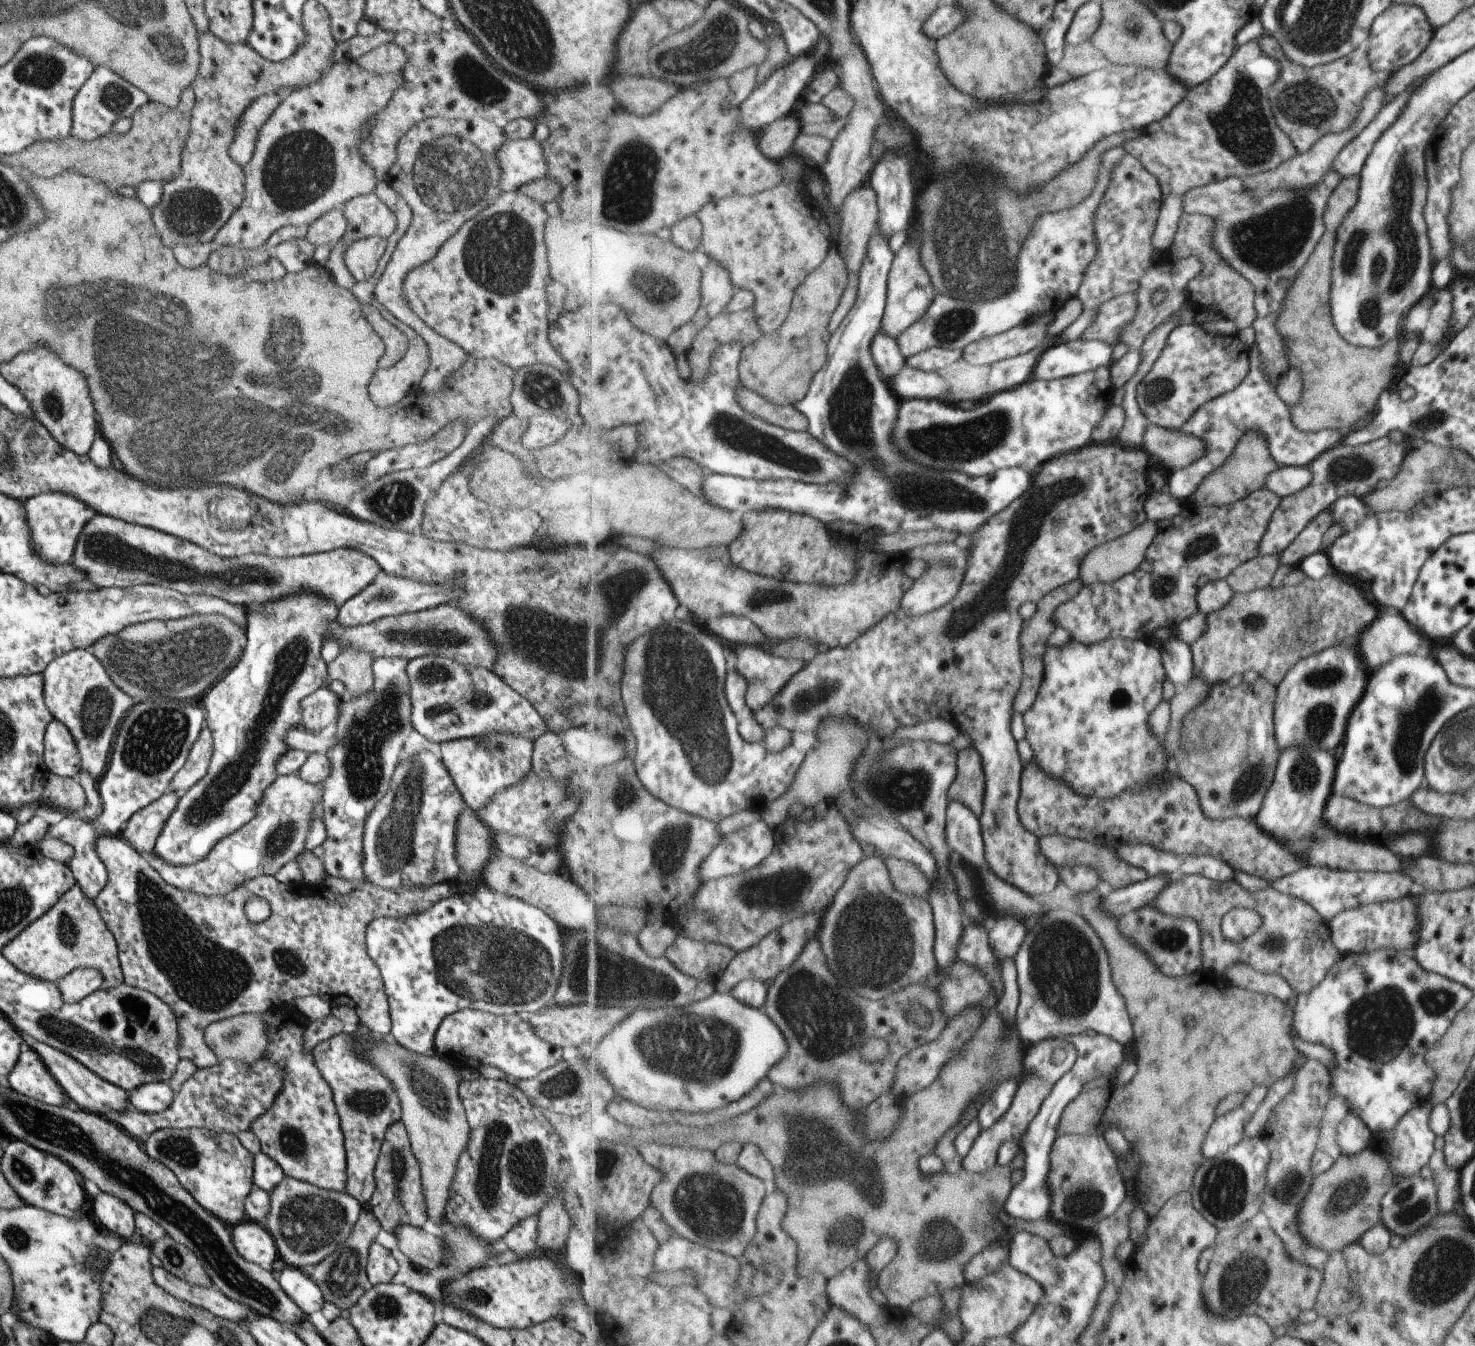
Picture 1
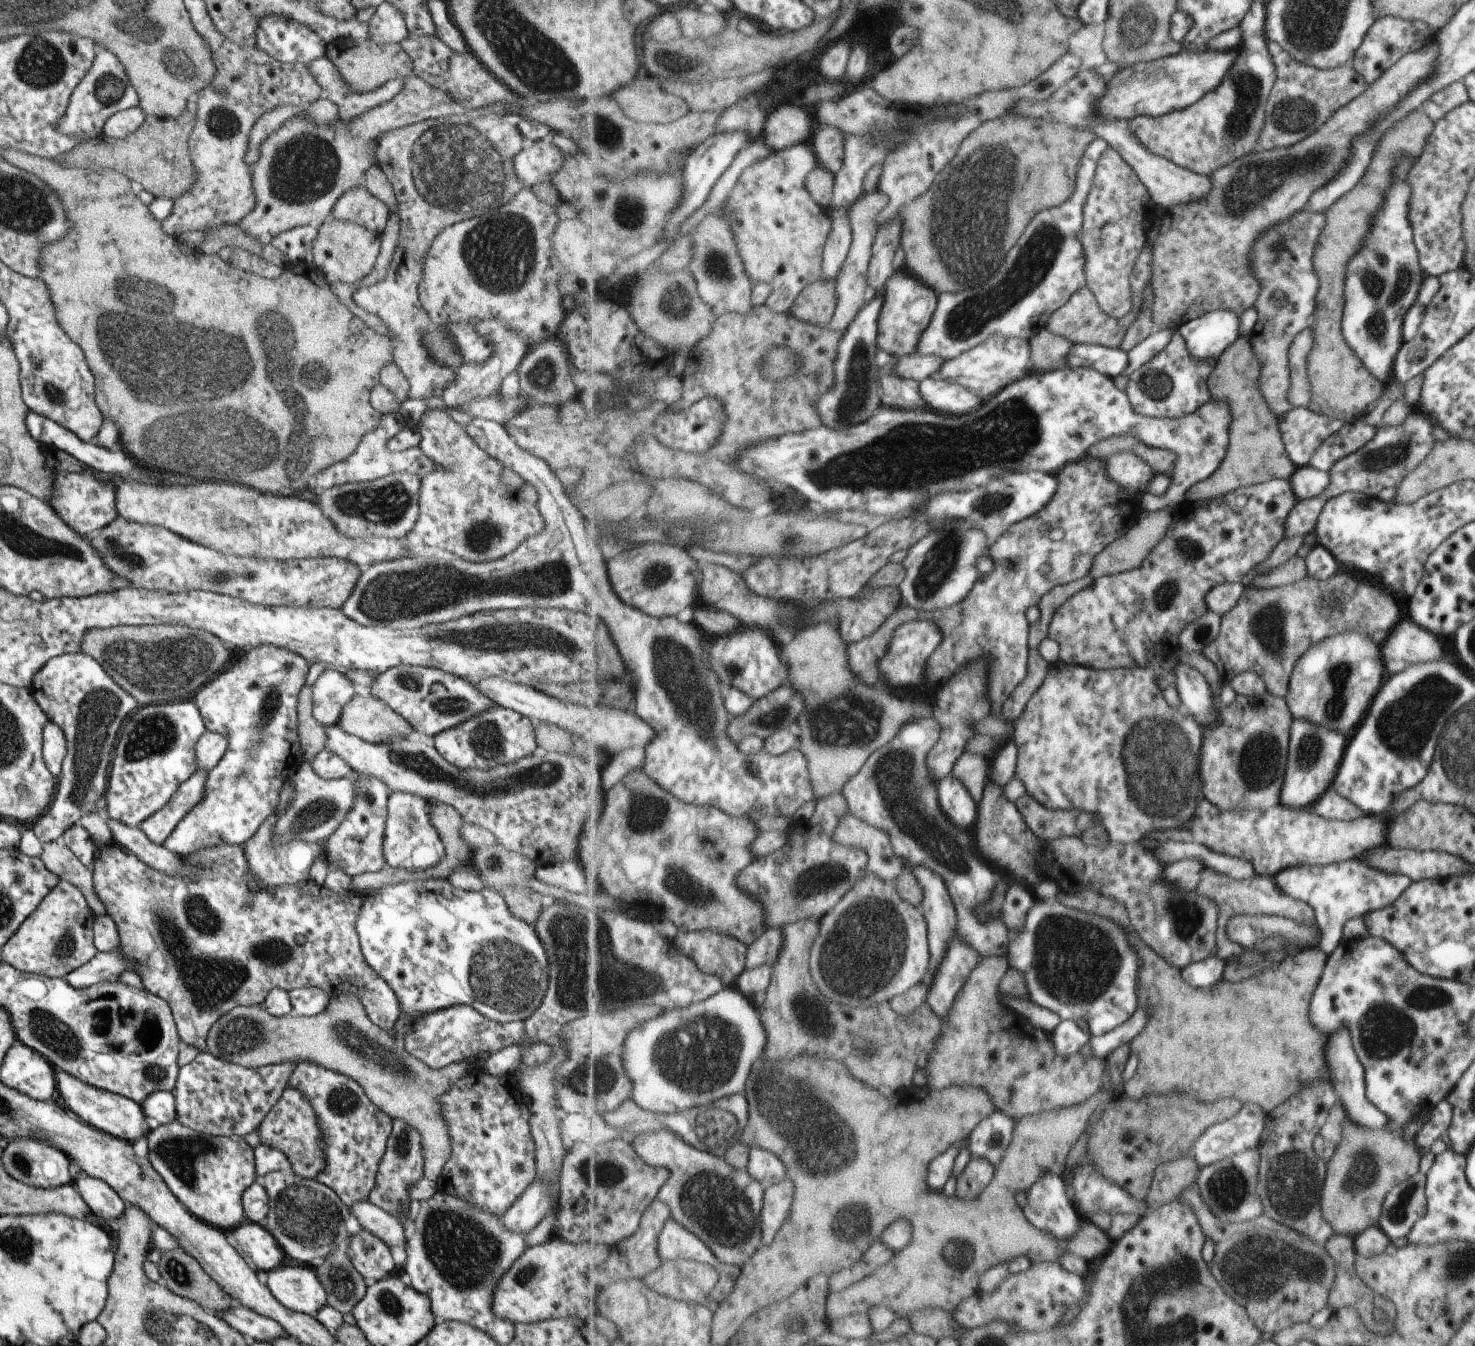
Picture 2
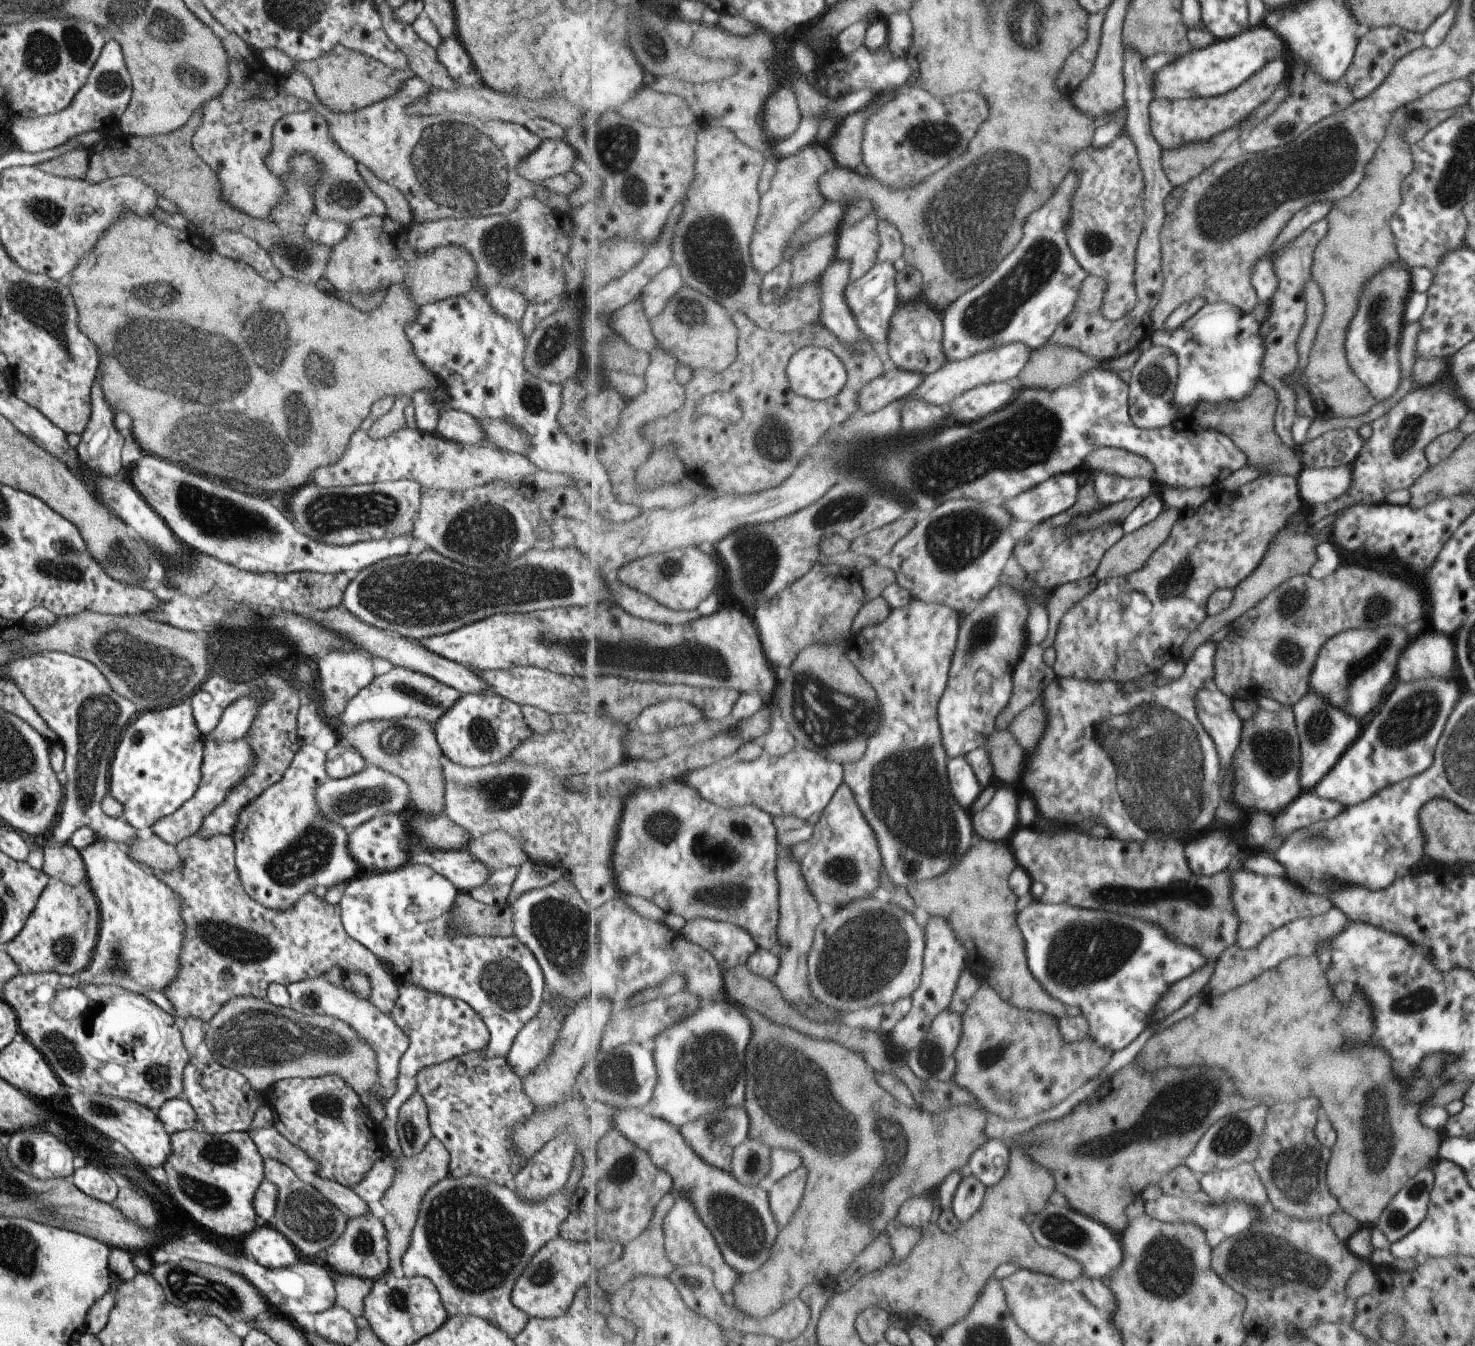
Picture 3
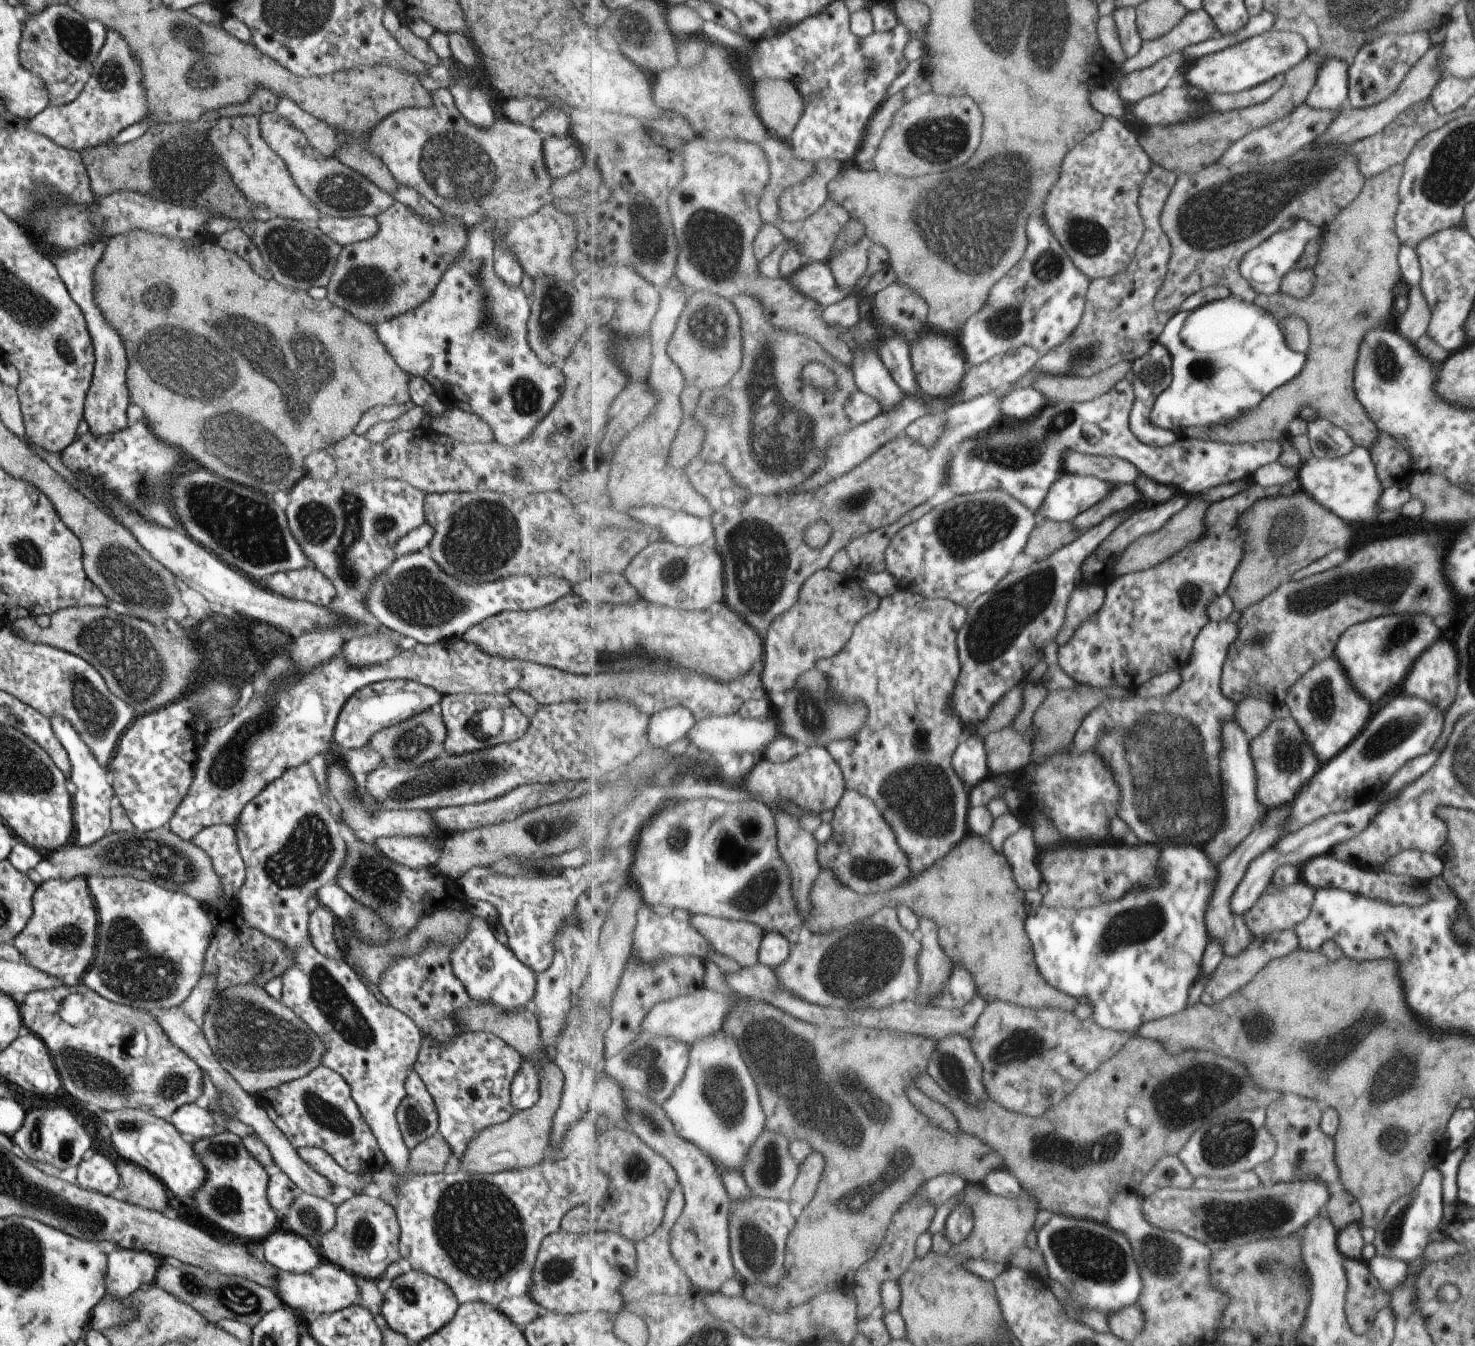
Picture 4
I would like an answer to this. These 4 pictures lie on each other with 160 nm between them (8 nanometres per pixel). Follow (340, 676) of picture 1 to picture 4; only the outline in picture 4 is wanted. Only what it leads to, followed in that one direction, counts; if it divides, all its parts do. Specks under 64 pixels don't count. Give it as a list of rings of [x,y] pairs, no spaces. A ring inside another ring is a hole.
[[[437,707],[427,709],[404,721],[379,729],[367,740],[368,749],[380,756],[381,765],[389,768],[409,770],[429,763],[445,754],[442,747],[446,730]]]

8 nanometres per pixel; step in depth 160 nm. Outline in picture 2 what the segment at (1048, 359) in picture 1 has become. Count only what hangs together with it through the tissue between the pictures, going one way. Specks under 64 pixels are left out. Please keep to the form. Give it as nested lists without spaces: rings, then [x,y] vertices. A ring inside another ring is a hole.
[[[1077,342],[1072,346],[1066,361],[1070,369],[1087,367],[1098,370],[1108,377],[1114,377],[1124,374],[1131,358],[1128,352],[1120,349],[1095,343],[1079,344]]]

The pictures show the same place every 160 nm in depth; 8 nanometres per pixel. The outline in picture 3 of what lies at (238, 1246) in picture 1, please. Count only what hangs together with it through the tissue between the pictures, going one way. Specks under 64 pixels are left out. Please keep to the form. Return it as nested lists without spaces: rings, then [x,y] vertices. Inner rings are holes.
[[[256,1224],[240,1242],[243,1250],[266,1269],[285,1268],[298,1262],[294,1246],[267,1224]]]

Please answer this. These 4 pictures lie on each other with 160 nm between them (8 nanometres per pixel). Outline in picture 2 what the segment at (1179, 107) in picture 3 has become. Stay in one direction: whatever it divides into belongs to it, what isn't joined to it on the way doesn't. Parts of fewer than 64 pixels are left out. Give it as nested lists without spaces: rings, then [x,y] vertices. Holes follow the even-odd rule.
[[[1254,1],[1241,24],[1244,39],[1239,48],[1240,55],[1215,90],[1183,110],[1160,117],[1142,116],[1130,122],[1131,132],[1149,152],[1167,158],[1181,168],[1211,176],[1221,167],[1258,151],[1256,140],[1266,117],[1264,106],[1276,79],[1275,67],[1265,46],[1265,18],[1265,4]]]

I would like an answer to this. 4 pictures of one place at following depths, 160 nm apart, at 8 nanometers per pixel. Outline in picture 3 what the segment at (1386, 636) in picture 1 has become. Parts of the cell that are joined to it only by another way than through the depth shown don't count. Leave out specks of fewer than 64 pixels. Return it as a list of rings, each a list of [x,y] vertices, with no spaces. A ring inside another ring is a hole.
[[[1435,630],[1421,632],[1423,634],[1413,636],[1399,653],[1396,677],[1405,682],[1423,677],[1450,678],[1455,660],[1453,640]]]

